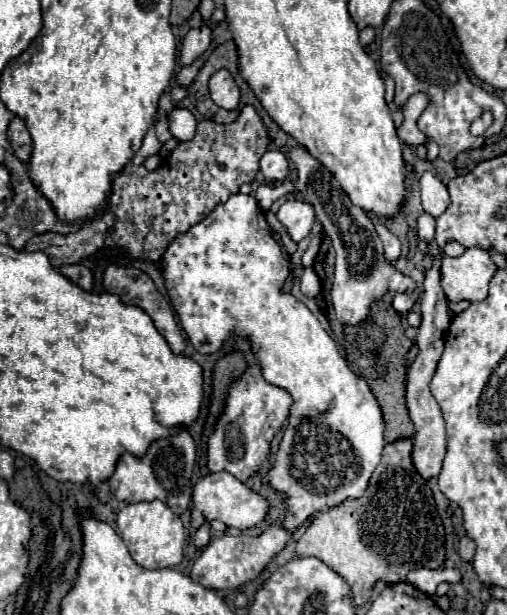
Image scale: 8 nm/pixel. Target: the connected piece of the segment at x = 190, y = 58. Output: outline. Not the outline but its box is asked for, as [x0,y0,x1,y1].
[180,26,212,66]

